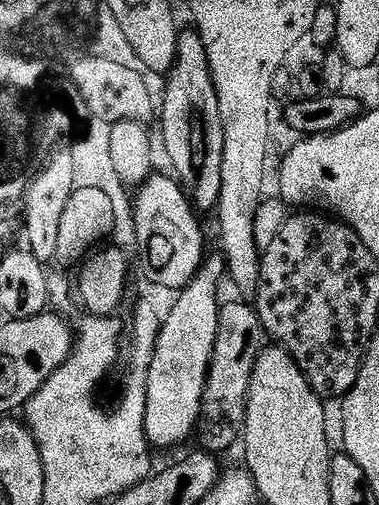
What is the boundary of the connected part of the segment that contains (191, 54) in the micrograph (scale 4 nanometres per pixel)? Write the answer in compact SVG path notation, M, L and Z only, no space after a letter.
M195 30L179 32L175 67L167 74L166 80L168 88L164 91L164 108L161 106L158 111L164 151L172 162L171 170L186 188L193 204L201 212L211 207L213 210L219 204L222 189L224 130L206 45Z

